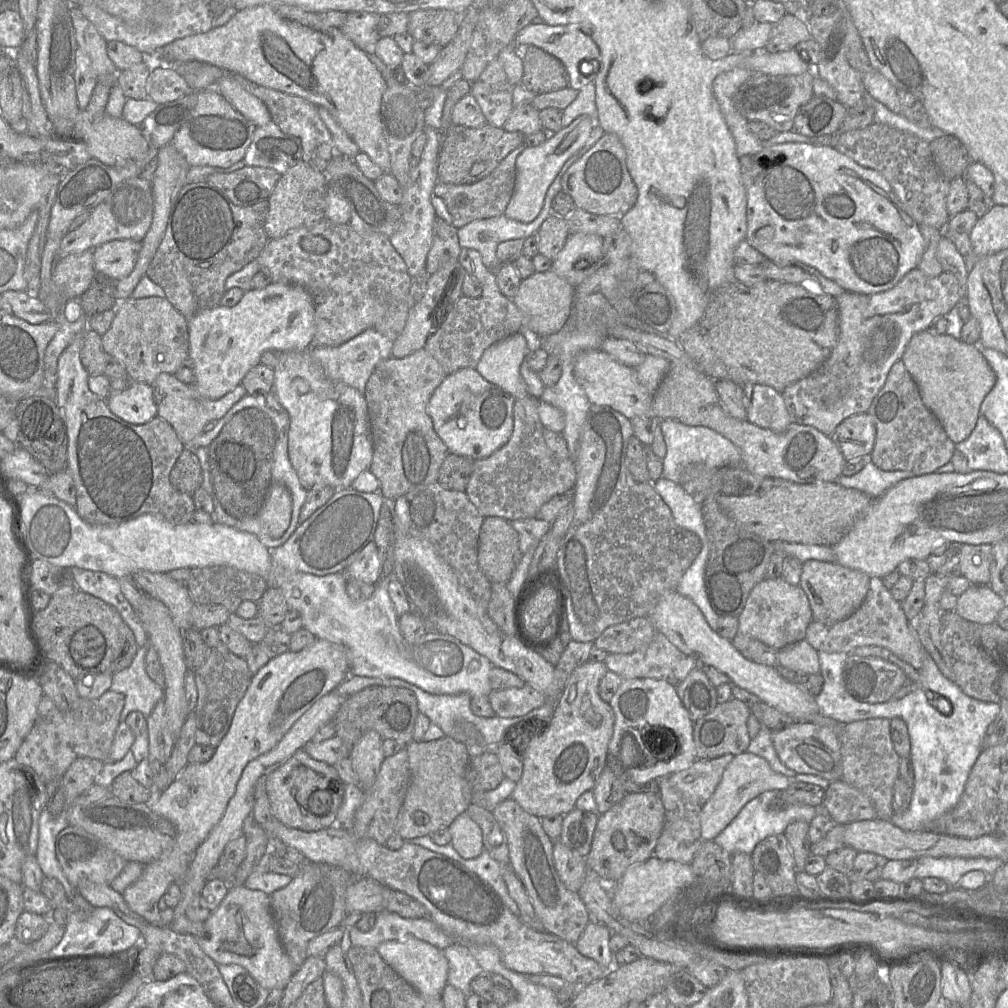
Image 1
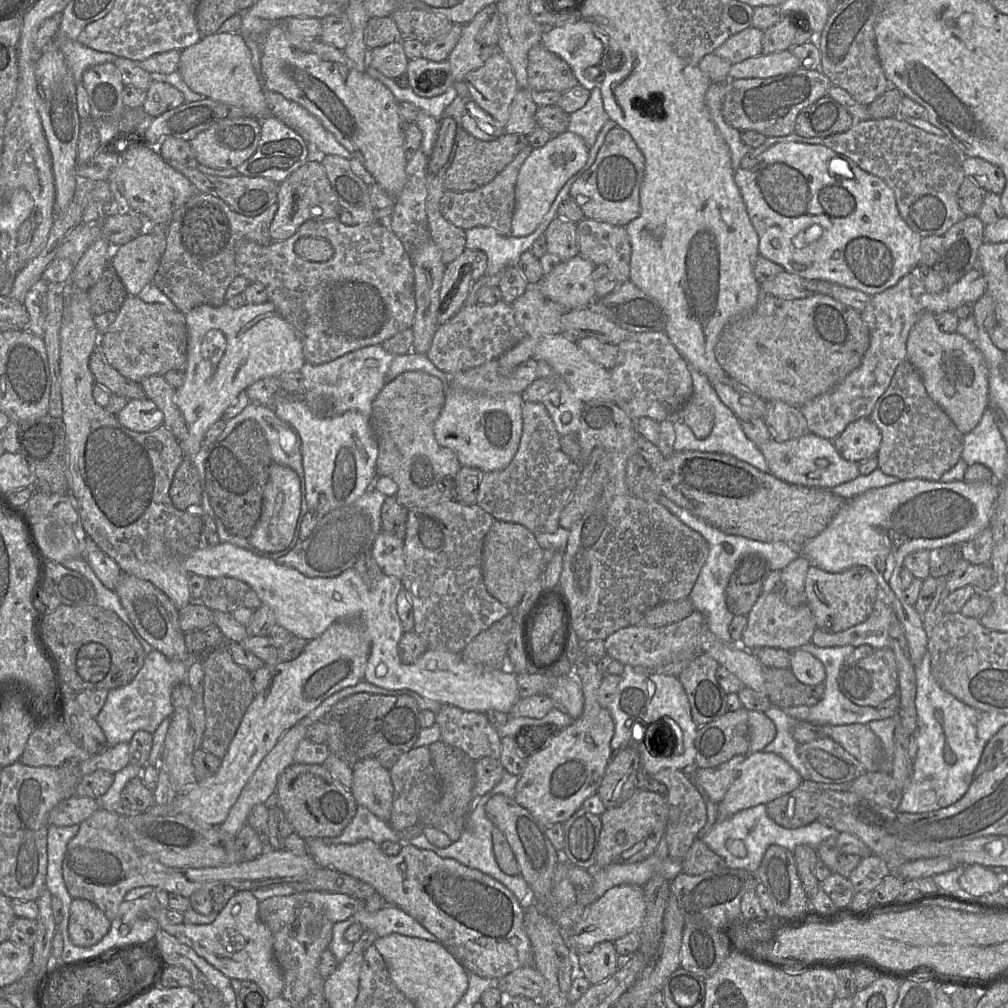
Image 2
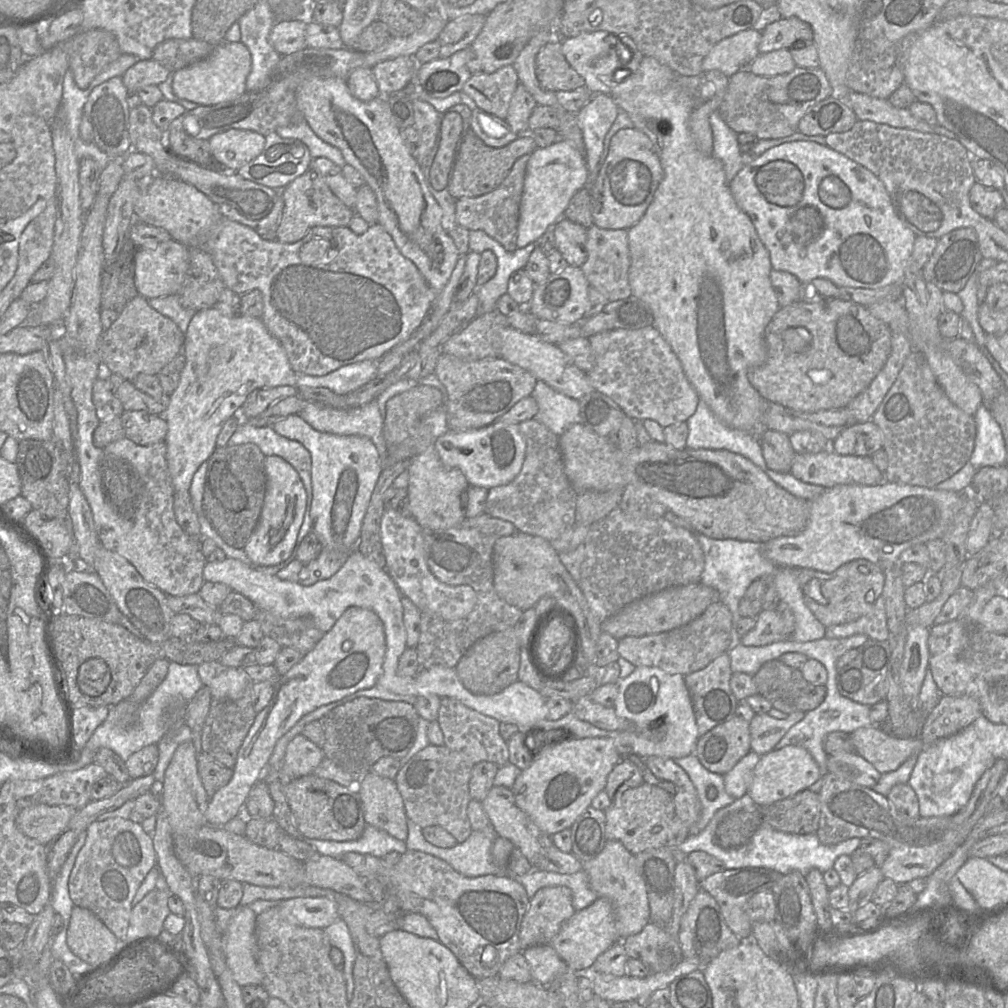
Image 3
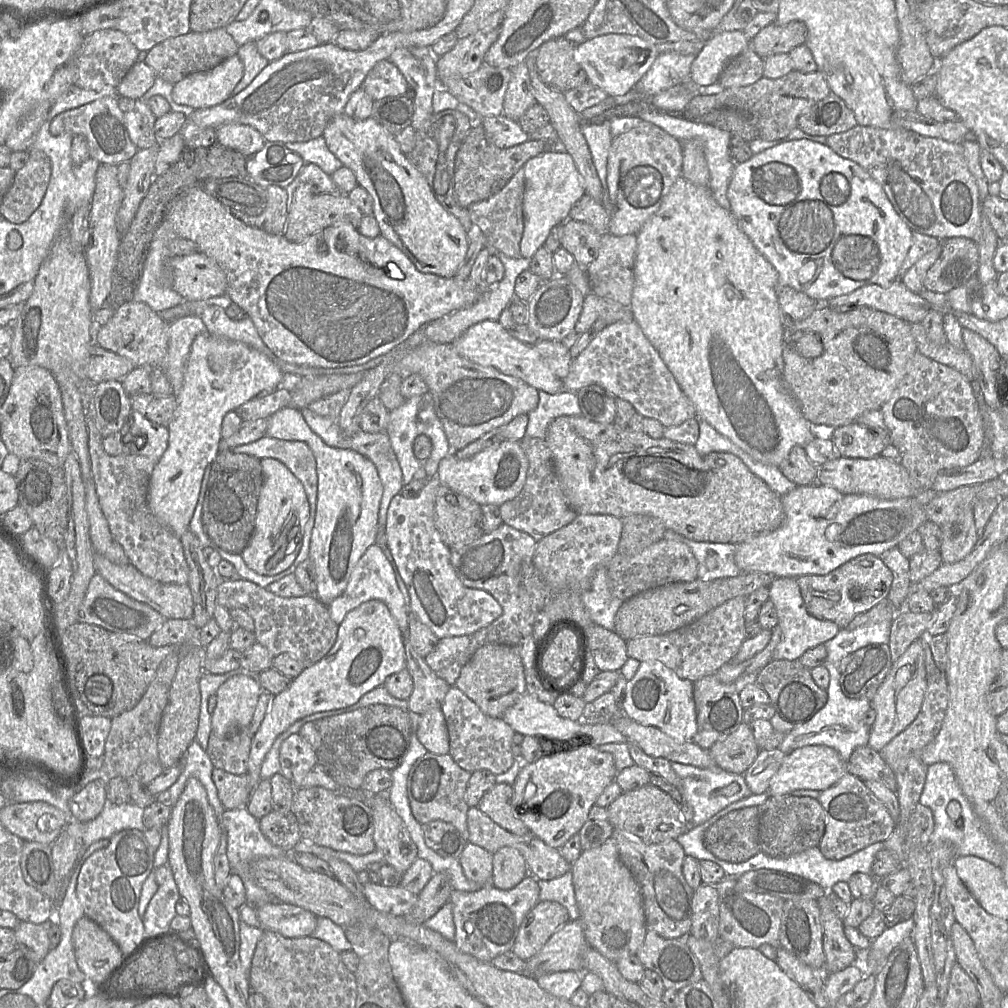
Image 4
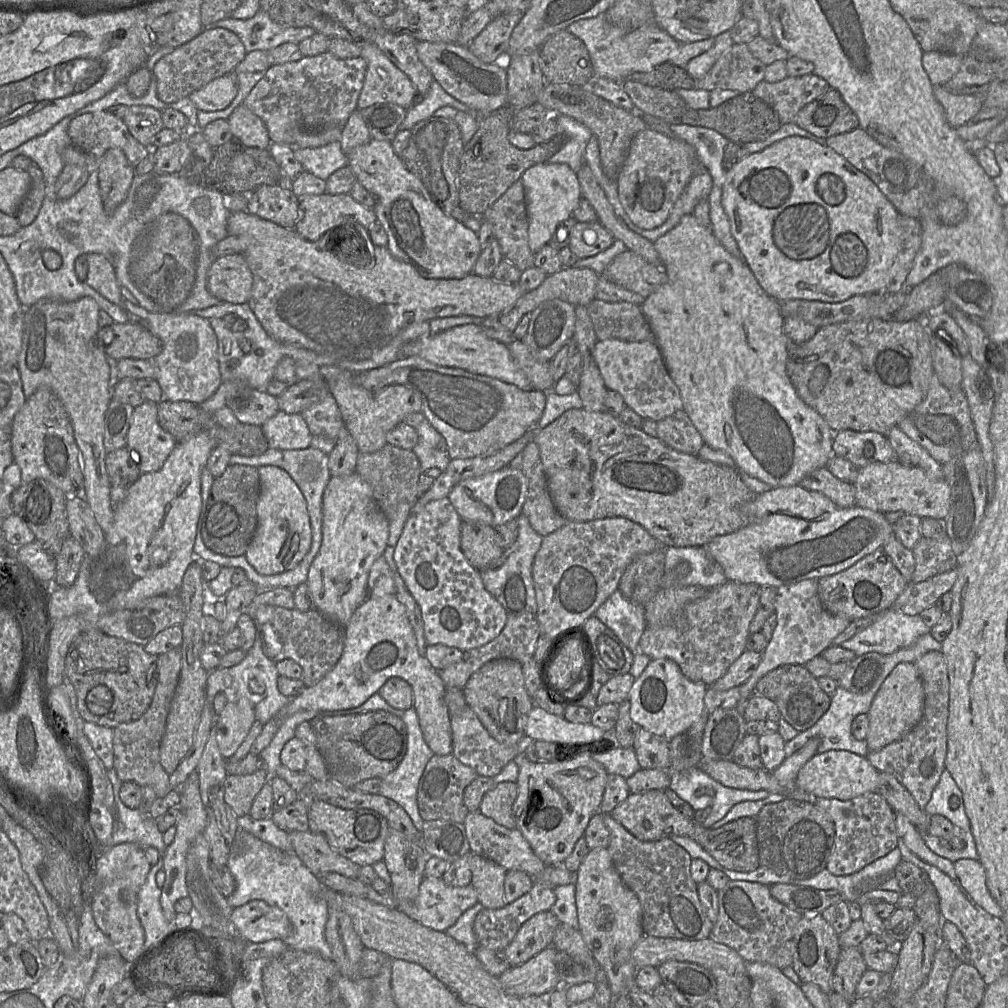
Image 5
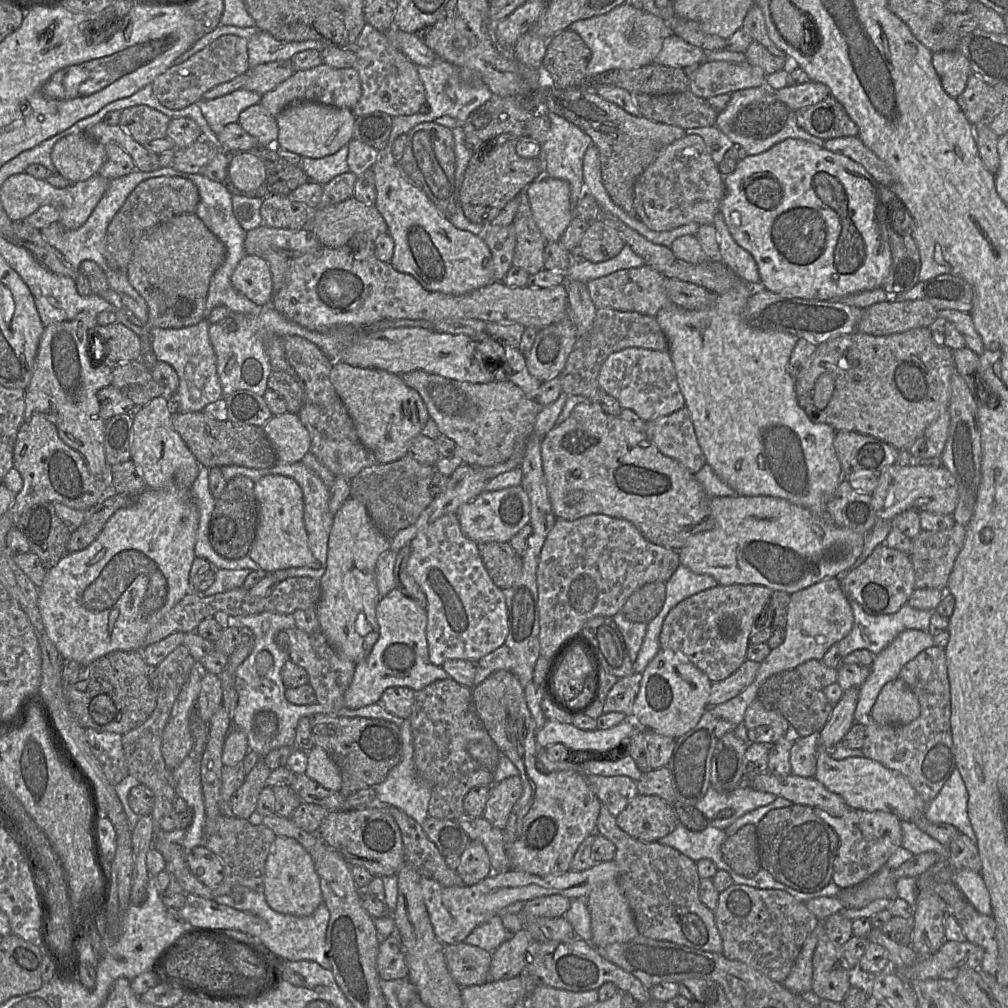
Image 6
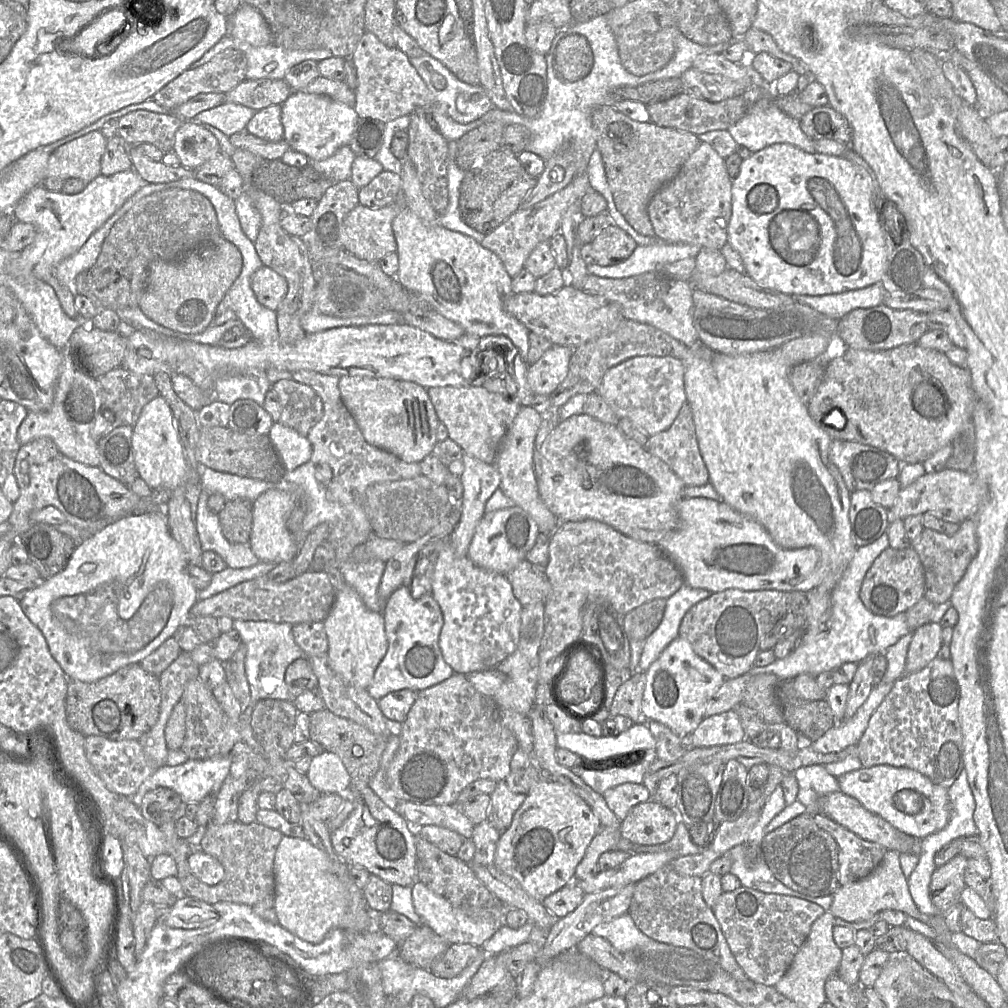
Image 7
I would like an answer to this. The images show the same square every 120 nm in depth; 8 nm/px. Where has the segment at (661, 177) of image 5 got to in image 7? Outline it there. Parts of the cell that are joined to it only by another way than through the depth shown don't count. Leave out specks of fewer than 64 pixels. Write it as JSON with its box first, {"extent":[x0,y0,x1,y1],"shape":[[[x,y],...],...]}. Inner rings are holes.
{"extent":[648,142,732,250],"shape":[[[700,142],[677,175],[663,185],[648,204],[648,214],[656,236],[667,243],[721,250],[728,243],[732,182],[725,159],[709,143]]]}

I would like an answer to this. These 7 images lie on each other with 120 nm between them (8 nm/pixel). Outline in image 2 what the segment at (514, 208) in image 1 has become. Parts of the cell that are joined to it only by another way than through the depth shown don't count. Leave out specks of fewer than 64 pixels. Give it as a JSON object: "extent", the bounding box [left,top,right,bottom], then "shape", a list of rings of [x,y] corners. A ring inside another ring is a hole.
{"extent":[511,131,589,237],"shape":[[[566,131],[557,134],[546,145],[533,149],[519,170],[515,188],[515,210],[511,235],[524,237],[533,233],[550,209],[560,189],[575,174],[583,170],[589,148],[577,134]]]}

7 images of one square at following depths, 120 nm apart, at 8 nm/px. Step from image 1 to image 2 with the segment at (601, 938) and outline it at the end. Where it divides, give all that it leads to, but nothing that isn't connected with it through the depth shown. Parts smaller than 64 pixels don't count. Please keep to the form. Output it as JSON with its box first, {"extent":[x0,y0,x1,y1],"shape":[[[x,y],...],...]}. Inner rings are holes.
{"extent":[575,941,618,984],"shape":[[[603,941],[588,952],[575,954],[575,968],[591,984],[597,984],[611,977],[618,970],[618,953],[612,941]]]}

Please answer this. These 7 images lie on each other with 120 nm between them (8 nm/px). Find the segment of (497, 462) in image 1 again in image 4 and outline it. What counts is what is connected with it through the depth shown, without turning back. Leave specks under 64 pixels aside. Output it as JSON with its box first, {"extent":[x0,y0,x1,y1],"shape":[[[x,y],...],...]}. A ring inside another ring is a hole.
{"extent":[499,436,578,542],"shape":[[[524,436],[520,444],[528,460],[525,484],[513,499],[499,506],[503,524],[533,537],[537,542],[552,532],[570,524],[578,513],[569,505],[554,470],[551,452],[545,440]]]}

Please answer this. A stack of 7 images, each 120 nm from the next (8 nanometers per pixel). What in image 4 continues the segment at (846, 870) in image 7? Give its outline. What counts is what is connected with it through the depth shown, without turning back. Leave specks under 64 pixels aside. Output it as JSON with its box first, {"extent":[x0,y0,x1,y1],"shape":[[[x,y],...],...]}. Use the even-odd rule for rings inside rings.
{"extent":[818,773,895,860],"shape":[[[845,773],[830,788],[820,792],[818,797],[825,811],[825,833],[819,848],[830,860],[842,860],[872,844],[887,840],[895,827],[886,806],[857,776]]]}

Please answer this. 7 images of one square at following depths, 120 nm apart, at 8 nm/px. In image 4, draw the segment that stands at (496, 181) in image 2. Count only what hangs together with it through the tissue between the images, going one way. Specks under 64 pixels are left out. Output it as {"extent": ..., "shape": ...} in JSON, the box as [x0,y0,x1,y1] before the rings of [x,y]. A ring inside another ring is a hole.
{"extent":[468,167,525,258],"shape":[[[522,167],[499,192],[468,208],[472,223],[479,226],[490,248],[510,258],[521,257],[520,243],[524,231],[524,191],[525,174],[524,167]]]}

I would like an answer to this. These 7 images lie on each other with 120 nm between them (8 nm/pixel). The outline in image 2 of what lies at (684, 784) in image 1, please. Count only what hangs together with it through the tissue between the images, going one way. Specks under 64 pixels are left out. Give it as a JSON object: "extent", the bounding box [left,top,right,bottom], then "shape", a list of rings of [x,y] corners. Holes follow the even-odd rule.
{"extent":[692,755,747,804],"shape":[[[737,755],[714,768],[697,768],[692,779],[706,799],[718,804],[727,793],[747,755]]]}

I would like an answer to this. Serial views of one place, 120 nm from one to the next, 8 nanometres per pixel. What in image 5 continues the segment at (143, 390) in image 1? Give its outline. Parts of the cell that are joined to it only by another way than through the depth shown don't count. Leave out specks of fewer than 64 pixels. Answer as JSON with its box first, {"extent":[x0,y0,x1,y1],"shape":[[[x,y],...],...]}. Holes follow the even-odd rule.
{"extent":[127,401,177,473],"shape":[[[144,401],[134,408],[127,447],[135,454],[141,473],[160,470],[177,443],[159,424],[157,403]]]}

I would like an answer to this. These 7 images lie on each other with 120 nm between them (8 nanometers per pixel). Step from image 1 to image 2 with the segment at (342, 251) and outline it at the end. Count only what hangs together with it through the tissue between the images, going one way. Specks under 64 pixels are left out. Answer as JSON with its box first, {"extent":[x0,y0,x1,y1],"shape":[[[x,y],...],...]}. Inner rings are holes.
{"extent":[235,218,416,365],"shape":[[[338,218],[328,221],[306,221],[300,226],[293,236],[283,241],[271,241],[271,243],[267,246],[262,246],[248,240],[242,241],[236,248],[235,260],[239,275],[244,276],[250,281],[250,283],[260,282],[265,286],[268,293],[268,301],[275,306],[279,314],[291,325],[300,339],[303,347],[305,362],[316,365],[324,364],[347,353],[367,346],[382,345],[384,341],[391,338],[396,333],[412,328],[416,310],[414,293],[415,278],[412,258],[405,249],[401,240],[387,225],[382,225],[379,222],[375,222],[372,224],[355,224],[352,226],[347,226]],[[304,237],[323,238],[328,240],[334,248],[334,255],[332,258],[325,262],[312,262],[300,257],[295,252],[294,247],[297,241]]]}

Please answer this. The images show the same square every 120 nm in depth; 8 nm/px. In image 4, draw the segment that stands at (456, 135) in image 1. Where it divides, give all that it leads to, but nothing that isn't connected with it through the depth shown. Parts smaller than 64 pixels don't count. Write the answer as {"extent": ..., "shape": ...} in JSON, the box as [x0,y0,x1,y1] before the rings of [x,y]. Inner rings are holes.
{"extent":[454,123,557,208],"shape":[[[475,123],[465,137],[456,156],[454,195],[464,208],[483,201],[499,192],[510,179],[532,158],[553,151],[557,140],[532,140],[510,148],[499,148],[492,143],[480,123]]]}

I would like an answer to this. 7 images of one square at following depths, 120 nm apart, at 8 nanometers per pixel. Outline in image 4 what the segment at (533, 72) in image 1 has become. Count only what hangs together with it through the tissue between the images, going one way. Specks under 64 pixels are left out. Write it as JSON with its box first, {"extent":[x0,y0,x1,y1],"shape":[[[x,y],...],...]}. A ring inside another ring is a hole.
{"extent":[535,28,587,93],"shape":[[[580,28],[551,39],[535,51],[535,65],[541,81],[565,93],[587,82],[587,74],[574,58],[575,46],[587,39]]]}

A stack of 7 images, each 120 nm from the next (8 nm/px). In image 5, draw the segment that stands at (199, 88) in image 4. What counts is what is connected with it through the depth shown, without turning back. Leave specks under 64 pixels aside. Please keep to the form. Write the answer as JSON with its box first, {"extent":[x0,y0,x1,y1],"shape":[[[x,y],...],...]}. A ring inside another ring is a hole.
{"extent":[189,71,237,111],"shape":[[[233,71],[207,83],[190,94],[189,98],[203,111],[218,111],[226,108],[237,94],[237,74]]]}

